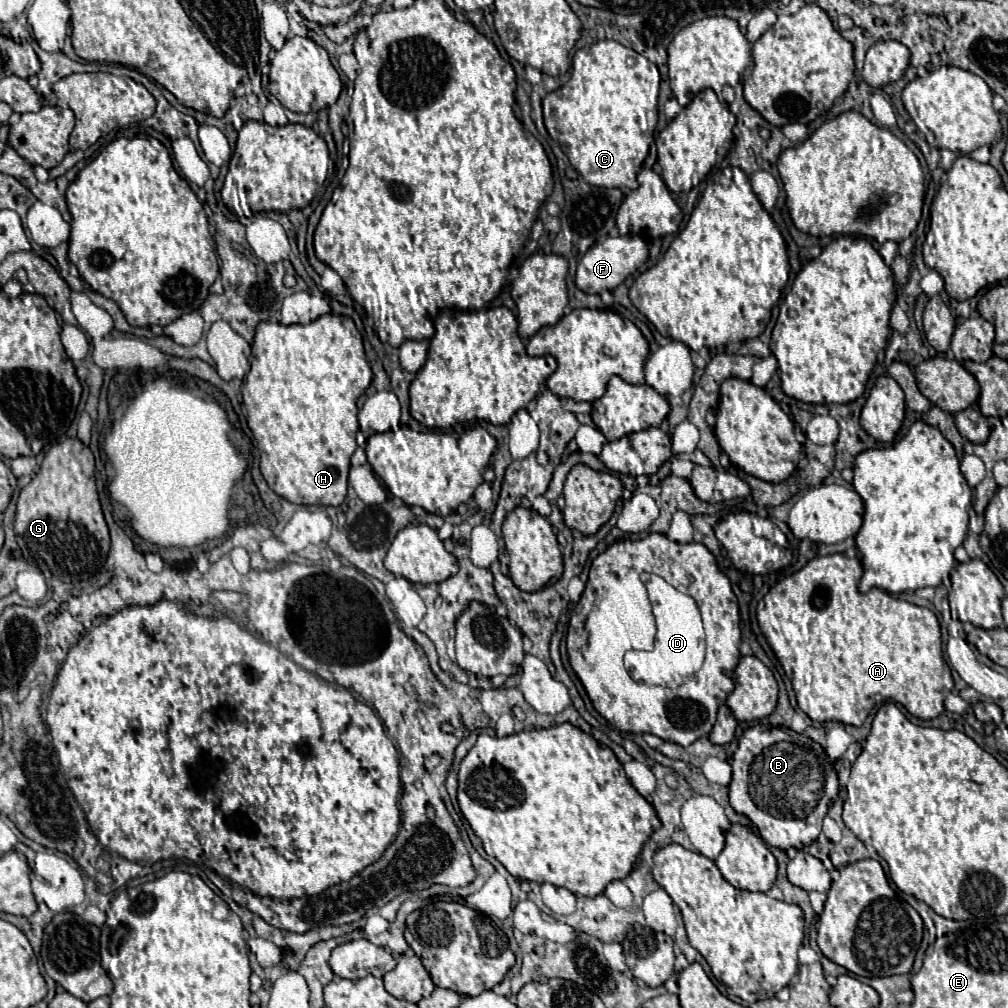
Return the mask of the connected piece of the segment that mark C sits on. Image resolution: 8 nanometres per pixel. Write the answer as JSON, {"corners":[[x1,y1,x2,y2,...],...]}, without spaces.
{"corners":[[600,40,592,46,580,48,574,54,570,80,562,88,546,94,546,98,542,100,542,113,548,134,560,144,570,164,582,174,584,180,588,180,588,184,628,190,634,190,638,186,636,174,640,172,642,162,655,140,658,86,658,68,632,48,626,48,614,40]]}

